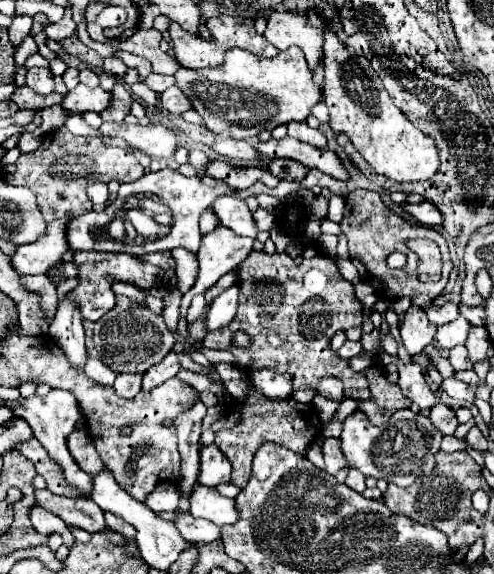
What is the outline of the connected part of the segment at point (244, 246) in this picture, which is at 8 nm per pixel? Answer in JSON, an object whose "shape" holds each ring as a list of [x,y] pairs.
{"shape":[[[215,227],[213,231],[201,237],[201,247],[197,251],[199,259],[199,275],[189,293],[181,299],[181,317],[187,315],[189,303],[195,295],[205,293],[219,277],[233,271],[251,251],[253,239],[235,235],[235,231],[227,231],[227,227]]]}

